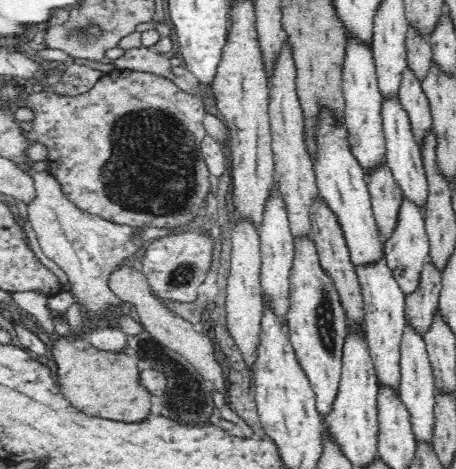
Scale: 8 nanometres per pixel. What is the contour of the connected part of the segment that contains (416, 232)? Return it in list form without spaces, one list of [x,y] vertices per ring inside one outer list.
[[[403,202],[402,212],[399,214],[399,224],[395,228],[394,237],[386,241],[386,265],[391,269],[401,292],[409,297],[417,292],[422,279],[423,269],[429,264],[430,242],[424,225],[424,216],[415,206]]]

